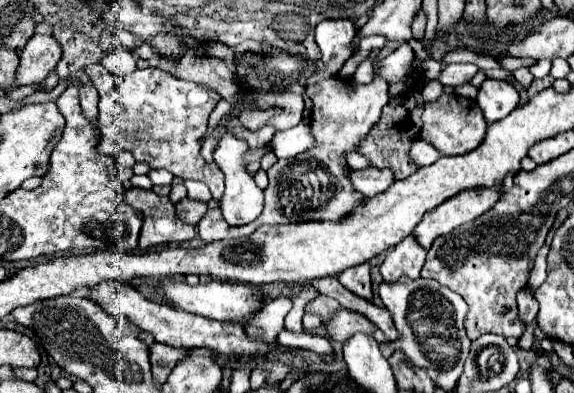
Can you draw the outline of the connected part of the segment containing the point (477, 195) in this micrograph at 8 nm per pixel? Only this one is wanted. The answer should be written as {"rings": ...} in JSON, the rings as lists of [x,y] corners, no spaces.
{"rings":[[[496,185],[492,189],[476,187],[450,197],[450,201],[444,201],[440,207],[424,213],[412,235],[416,237],[420,247],[428,251],[436,237],[448,235],[452,229],[486,213],[498,201],[500,189],[502,185]]]}

